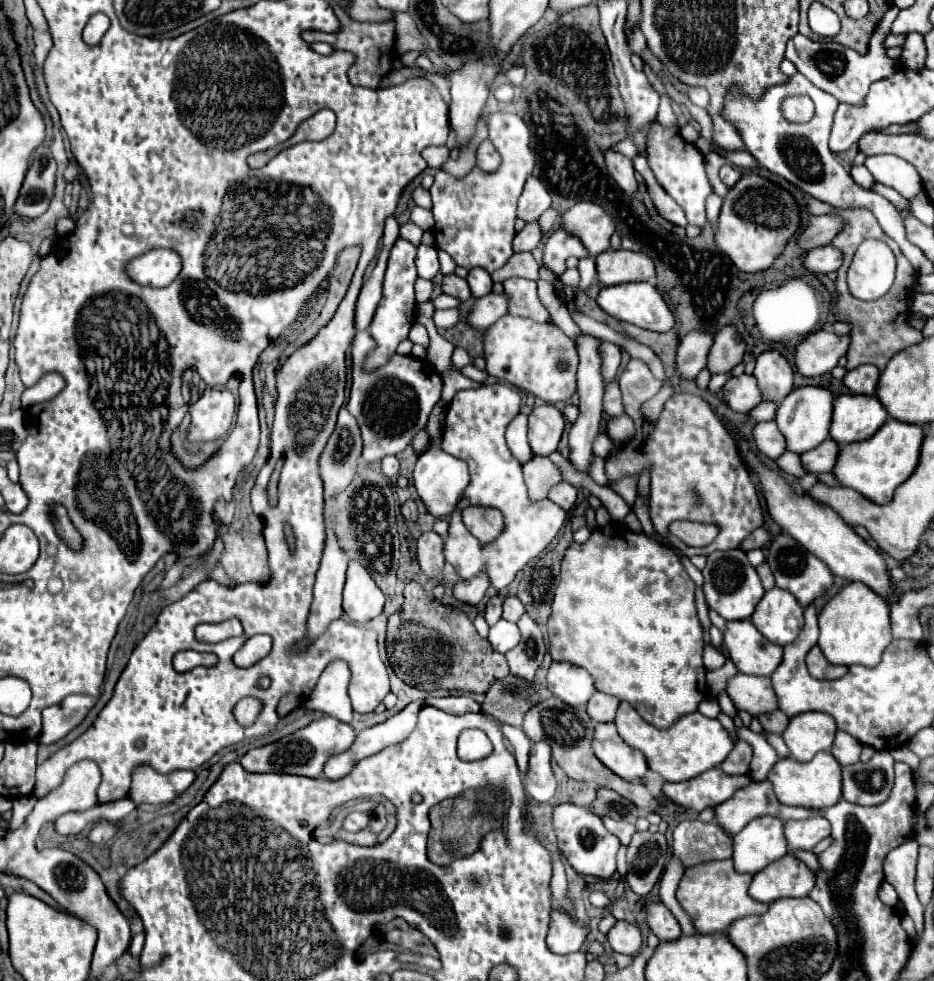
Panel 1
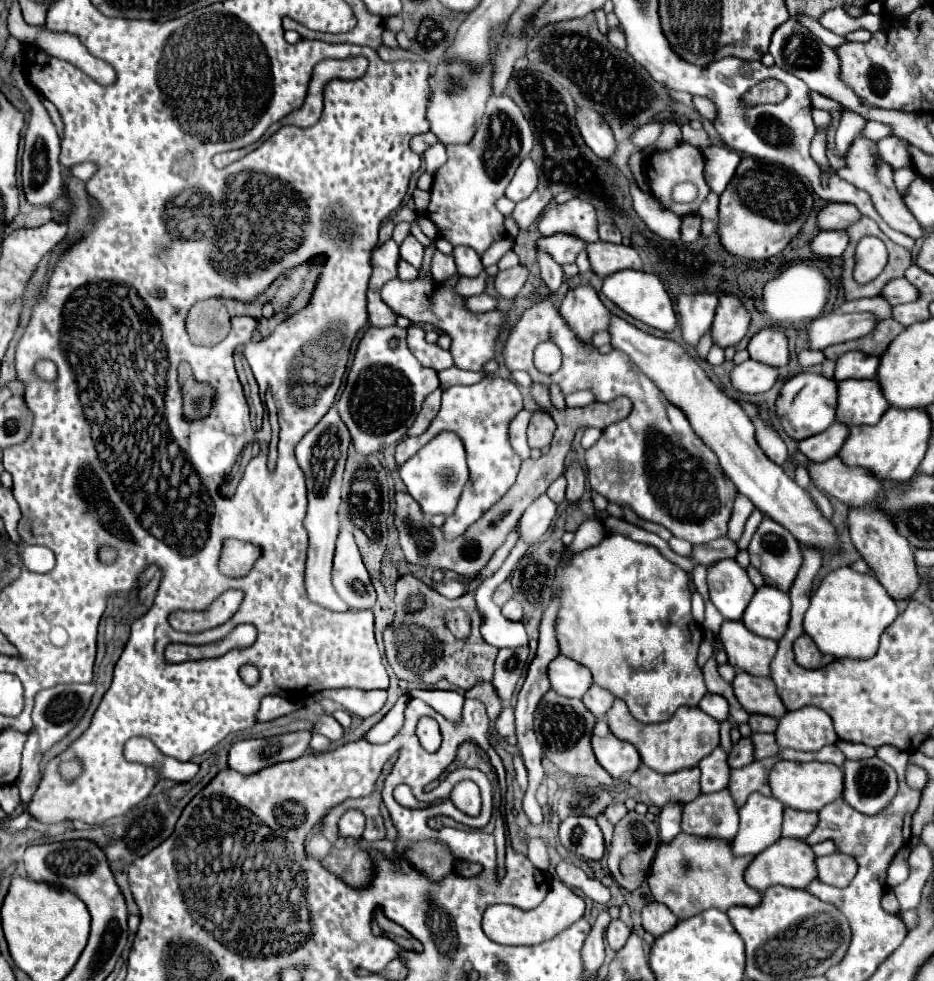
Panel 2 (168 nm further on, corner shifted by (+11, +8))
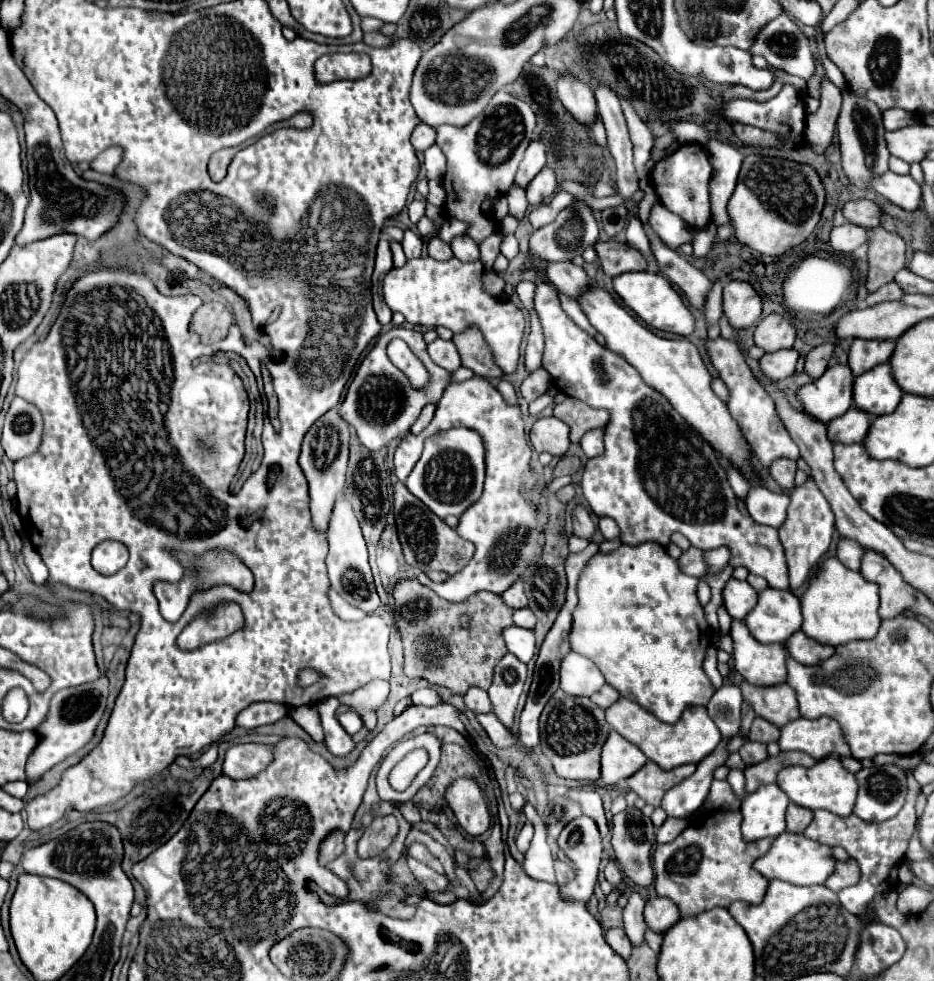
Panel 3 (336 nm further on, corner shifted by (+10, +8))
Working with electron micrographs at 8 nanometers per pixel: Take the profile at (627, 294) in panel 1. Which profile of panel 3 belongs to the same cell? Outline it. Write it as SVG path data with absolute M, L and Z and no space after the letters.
M623 273L613 279L613 287L617 295L625 301L629 309L633 309L647 325L669 331L675 335L691 335L695 329L695 317L693 311L685 305L683 297L671 287L671 283L659 275L659 273Z

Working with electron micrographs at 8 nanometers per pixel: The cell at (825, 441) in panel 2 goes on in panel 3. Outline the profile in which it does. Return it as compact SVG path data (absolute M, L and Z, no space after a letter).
M851 407L845 415L841 415L839 419L833 419L833 423L827 425L827 431L831 441L841 439L843 443L859 443L865 439L869 427L871 427L869 413L857 407Z

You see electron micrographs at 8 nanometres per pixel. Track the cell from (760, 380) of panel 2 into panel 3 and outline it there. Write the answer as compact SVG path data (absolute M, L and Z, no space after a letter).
M779 349L775 353L767 353L761 359L761 371L769 381L781 381L795 373L795 365L801 353L797 349Z

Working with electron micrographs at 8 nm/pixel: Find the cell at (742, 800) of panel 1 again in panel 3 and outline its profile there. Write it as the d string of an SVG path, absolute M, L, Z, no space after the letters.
M791 751L791 753L779 753L777 757L767 757L765 761L751 765L745 769L745 779L747 779L747 793L757 791L761 785L765 783L775 783L777 773L785 767L785 765L803 765L803 767L811 767L815 763L813 757L801 753L801 751Z

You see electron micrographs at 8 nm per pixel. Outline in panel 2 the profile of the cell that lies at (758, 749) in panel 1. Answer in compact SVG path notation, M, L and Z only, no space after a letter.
M752 733L752 743L754 743L754 759L766 759L774 757L778 753L778 745L772 733Z

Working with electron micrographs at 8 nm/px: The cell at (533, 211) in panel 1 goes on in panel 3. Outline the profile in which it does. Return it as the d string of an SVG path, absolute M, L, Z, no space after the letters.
M531 141L527 151L525 151L525 157L519 165L519 171L517 171L517 177L515 177L515 183L521 185L521 187L527 187L529 181L537 175L537 171L541 171L541 167L545 165L545 145L541 141Z

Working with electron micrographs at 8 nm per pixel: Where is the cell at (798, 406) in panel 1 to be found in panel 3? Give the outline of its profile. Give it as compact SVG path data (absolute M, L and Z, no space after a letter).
M835 363L817 381L801 387L799 401L815 419L829 423L853 407L853 379L847 363Z

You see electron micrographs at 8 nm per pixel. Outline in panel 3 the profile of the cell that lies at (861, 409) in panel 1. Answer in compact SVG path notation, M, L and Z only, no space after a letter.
M877 365L859 377L853 385L853 405L871 415L891 413L903 397L901 387L893 379L891 365Z

